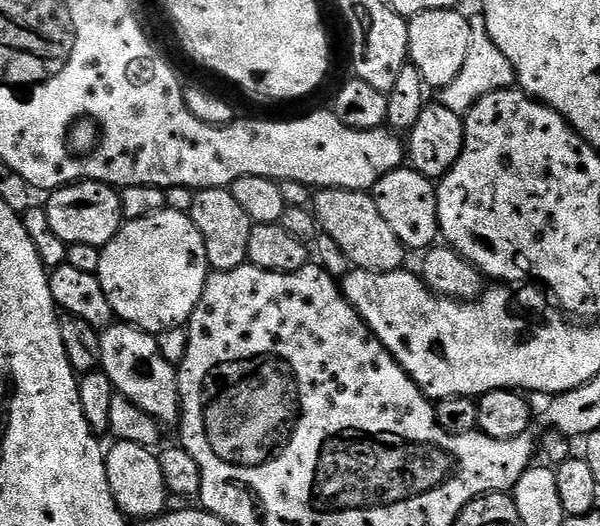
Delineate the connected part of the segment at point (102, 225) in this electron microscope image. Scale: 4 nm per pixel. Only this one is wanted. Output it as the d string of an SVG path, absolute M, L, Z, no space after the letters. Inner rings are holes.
M73 182L52 191L48 198L44 203L47 220L51 220L55 236L67 244L106 246L123 225L120 193L106 182Z

